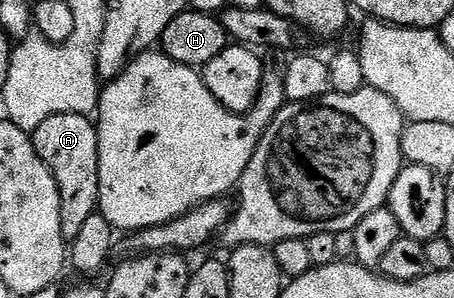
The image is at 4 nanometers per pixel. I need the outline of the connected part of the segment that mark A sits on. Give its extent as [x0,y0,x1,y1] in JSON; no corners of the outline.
[31,114,100,240]

